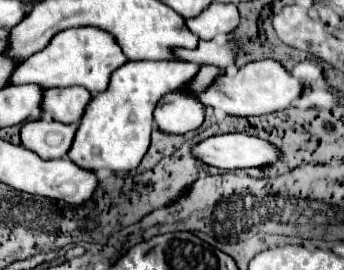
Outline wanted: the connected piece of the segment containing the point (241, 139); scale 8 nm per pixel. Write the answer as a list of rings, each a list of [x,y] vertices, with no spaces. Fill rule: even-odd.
[[[227,133],[215,135],[199,145],[195,145],[193,155],[203,163],[219,169],[249,169],[249,167],[269,167],[281,159],[281,151],[259,137],[247,133]]]

